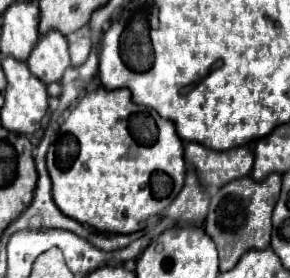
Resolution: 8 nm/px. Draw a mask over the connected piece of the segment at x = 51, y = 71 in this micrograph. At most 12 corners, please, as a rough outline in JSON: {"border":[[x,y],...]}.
{"border":[[40,35],[26,63],[46,85],[70,67],[66,37]]}

